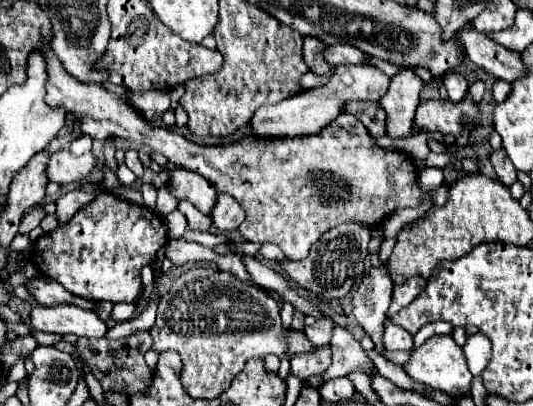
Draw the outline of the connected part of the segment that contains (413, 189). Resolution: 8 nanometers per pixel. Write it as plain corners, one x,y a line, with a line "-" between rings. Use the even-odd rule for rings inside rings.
54,54
48,70
46,102
74,112
76,118
82,120
84,134
97,141
108,136
142,140
172,164
202,174
218,192
232,194
244,208
246,220
238,228
242,238
260,244
278,244
288,260
306,258
310,246
318,242
324,232
340,224
352,222
374,228
400,208
418,208
426,194
432,196
432,206
446,204
450,196
448,184
424,192
418,184
414,160
402,152
380,148
364,124
352,114
340,114
318,134
284,140
258,140
250,136
230,146
210,148
198,146
172,130
152,128
136,114
132,104
120,100
116,94
108,94
100,84
82,84
68,76

